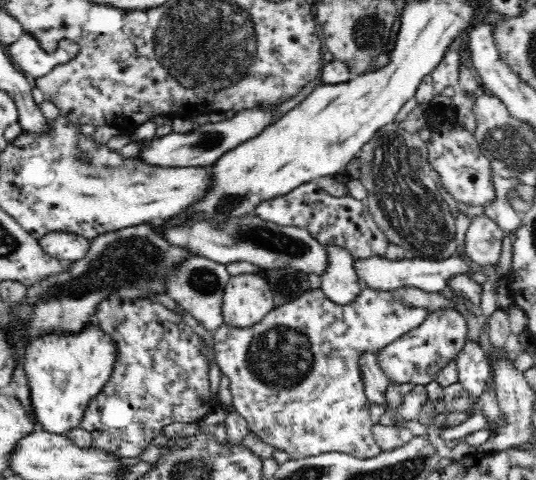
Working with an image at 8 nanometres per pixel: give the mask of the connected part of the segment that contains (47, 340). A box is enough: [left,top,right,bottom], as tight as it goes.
[23,324,115,435]

